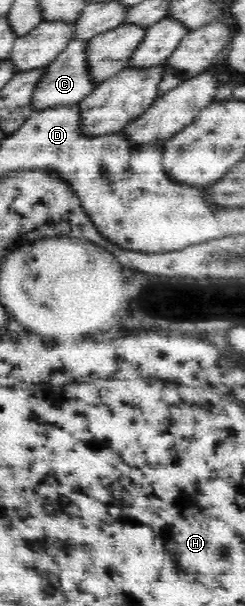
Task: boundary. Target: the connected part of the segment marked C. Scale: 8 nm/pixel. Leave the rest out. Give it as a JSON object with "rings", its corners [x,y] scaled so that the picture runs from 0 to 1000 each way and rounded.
{"rings":[[[298,63],[220,97],[192,112],[184,112],[180,127],[143,144],[135,153],[135,183],[184,180],[192,175],[220,173],[306,173],[380,150],[392,139],[376,134],[363,114],[355,111],[355,66]]]}

